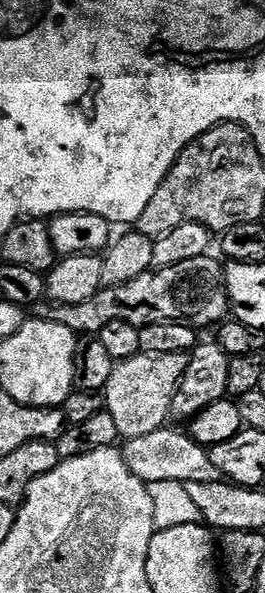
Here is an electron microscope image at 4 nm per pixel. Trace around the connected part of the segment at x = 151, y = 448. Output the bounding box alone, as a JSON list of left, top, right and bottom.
[121,426,216,485]

